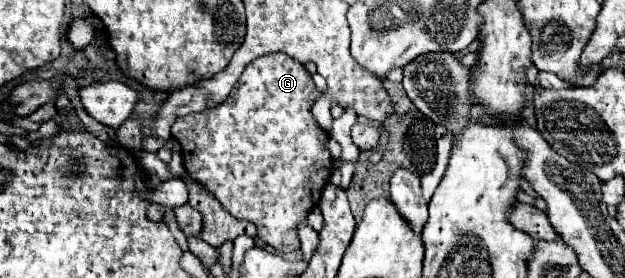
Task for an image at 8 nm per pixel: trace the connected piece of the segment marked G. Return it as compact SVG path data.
M270 53L250 63L240 81L234 85L226 101L212 111L194 113L176 119L172 137L182 145L182 163L186 173L206 187L220 205L236 219L252 221L258 227L258 237L280 253L300 249L298 225L318 205L320 195L334 171L334 159L326 147L328 133L314 123L310 113L314 101L322 95L312 75L284 53Z

